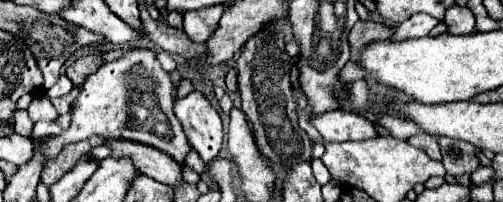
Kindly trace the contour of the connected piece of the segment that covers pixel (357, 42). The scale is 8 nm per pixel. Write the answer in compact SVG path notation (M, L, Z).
M358 21L350 35L348 35L348 43L350 43L350 49L352 49L352 55L356 57L362 47L374 43L374 41L384 41L384 39L390 39L394 33L394 29L382 25L382 23L372 23L372 21Z

